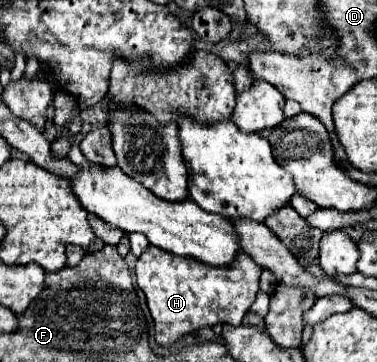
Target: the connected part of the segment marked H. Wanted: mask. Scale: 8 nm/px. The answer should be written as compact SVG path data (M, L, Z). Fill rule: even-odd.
M149 246L137 260L135 278L137 286L145 292L147 306L155 322L155 342L159 346L171 346L185 334L205 326L239 326L257 298L261 272L261 266L257 266L247 254L237 256L233 266L213 268L201 266L199 260L175 256L157 246Z

